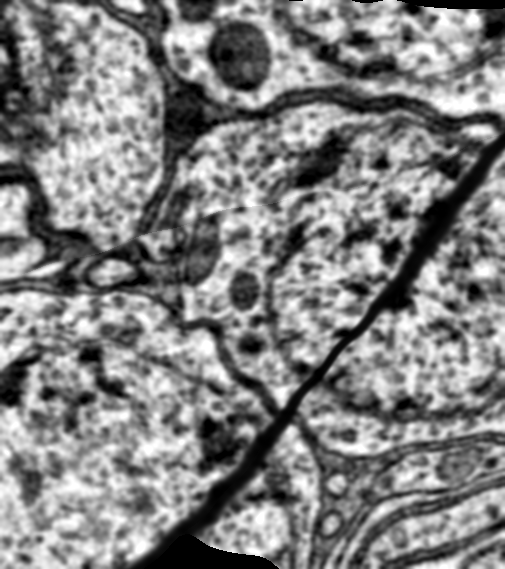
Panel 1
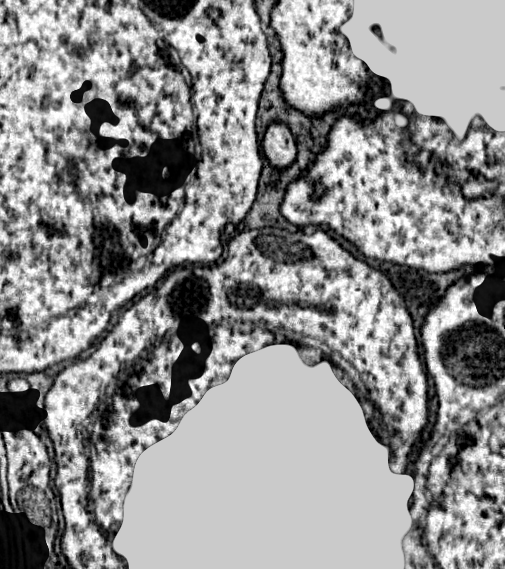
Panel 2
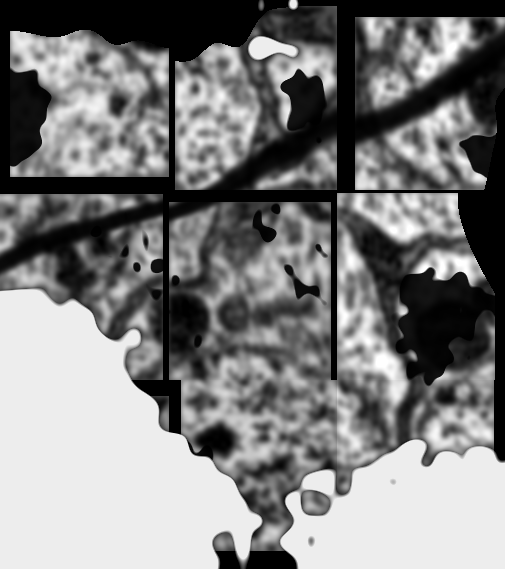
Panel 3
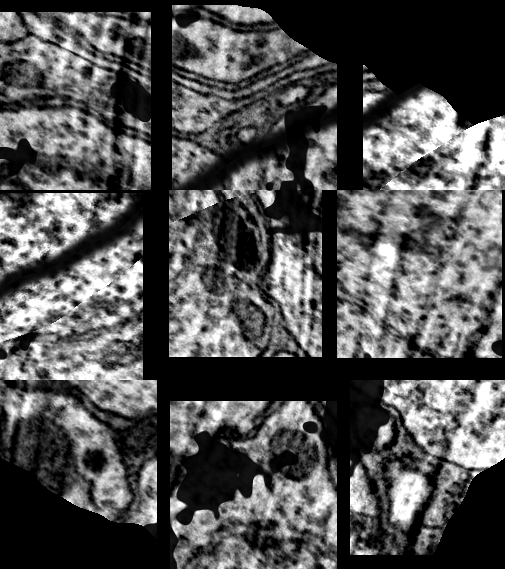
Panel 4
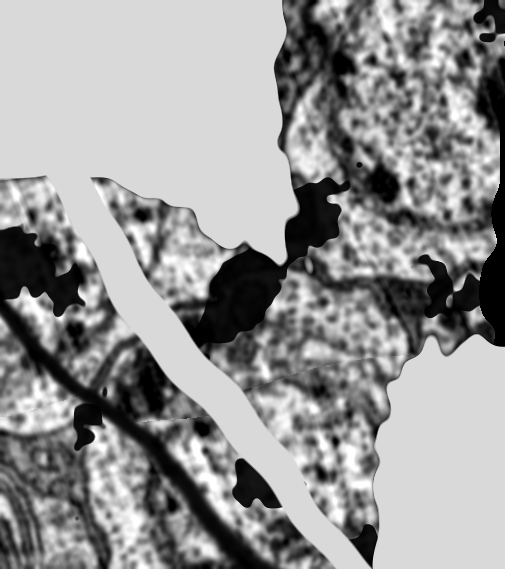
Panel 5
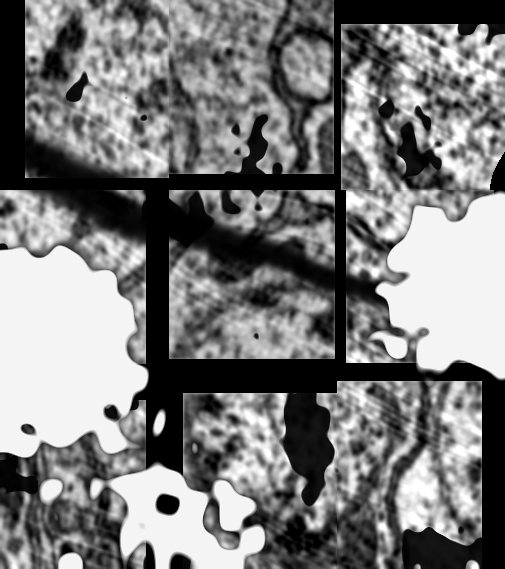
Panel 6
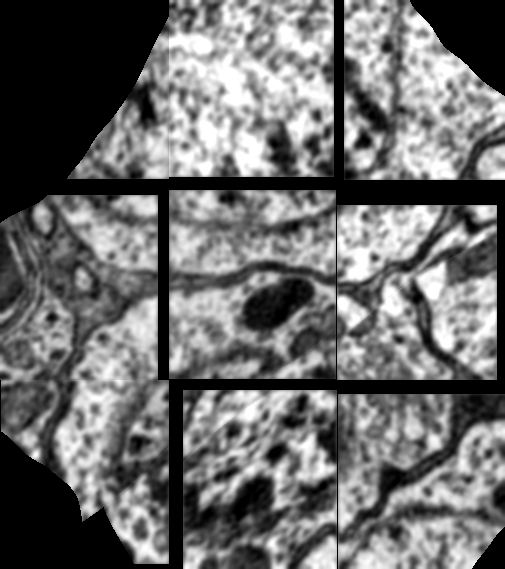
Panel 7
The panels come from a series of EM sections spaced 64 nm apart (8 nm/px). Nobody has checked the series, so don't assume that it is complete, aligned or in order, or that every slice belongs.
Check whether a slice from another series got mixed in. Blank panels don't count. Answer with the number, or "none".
none

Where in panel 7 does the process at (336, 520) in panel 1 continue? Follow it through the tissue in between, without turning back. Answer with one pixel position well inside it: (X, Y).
(42, 215)

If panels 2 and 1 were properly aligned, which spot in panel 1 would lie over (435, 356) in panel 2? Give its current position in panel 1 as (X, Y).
(246, 100)

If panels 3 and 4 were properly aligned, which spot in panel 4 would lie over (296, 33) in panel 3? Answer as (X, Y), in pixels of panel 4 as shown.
(442, 519)

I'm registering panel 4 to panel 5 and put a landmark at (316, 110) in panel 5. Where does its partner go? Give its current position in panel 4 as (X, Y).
(361, 494)

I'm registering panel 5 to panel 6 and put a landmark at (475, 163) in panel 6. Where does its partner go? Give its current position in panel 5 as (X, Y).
(430, 169)

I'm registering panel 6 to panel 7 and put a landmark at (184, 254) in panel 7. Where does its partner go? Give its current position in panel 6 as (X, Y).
(110, 258)

